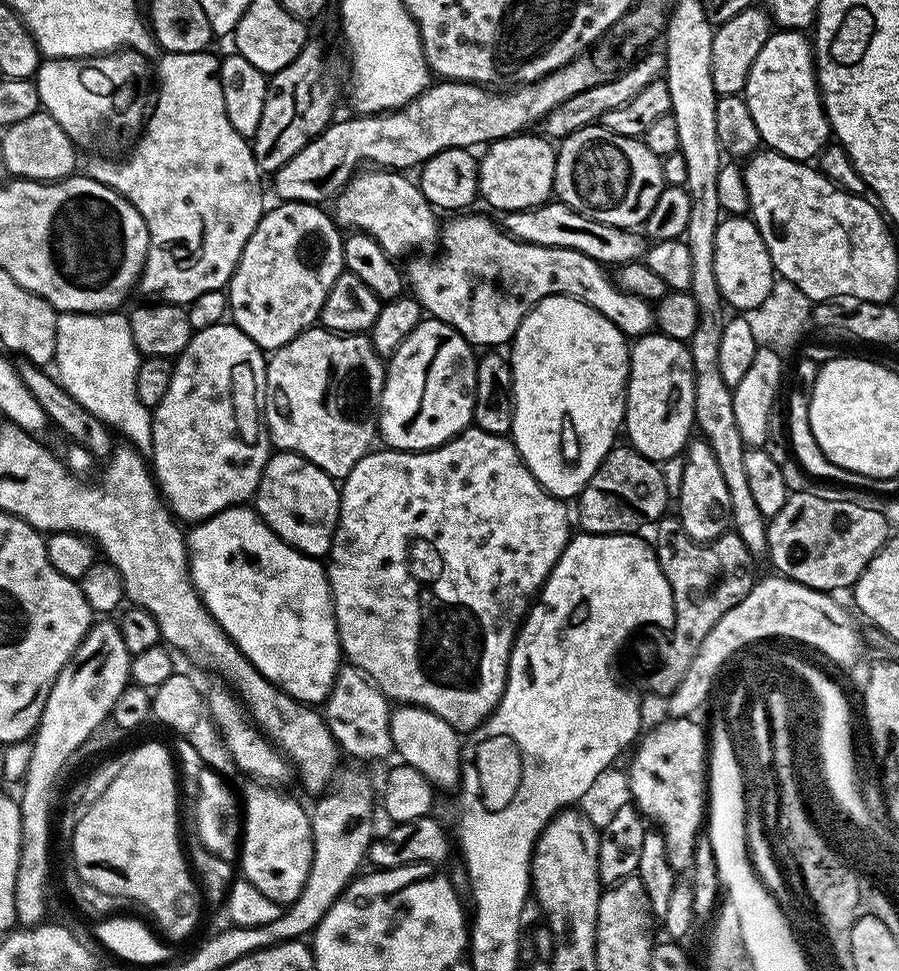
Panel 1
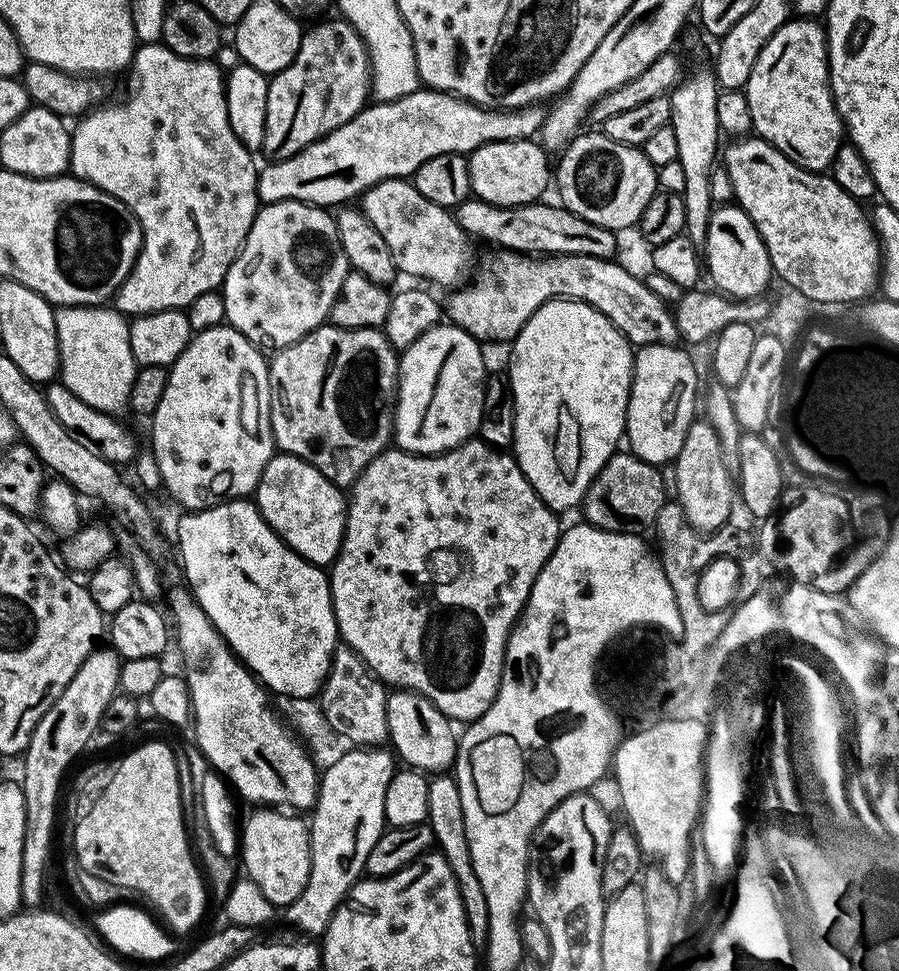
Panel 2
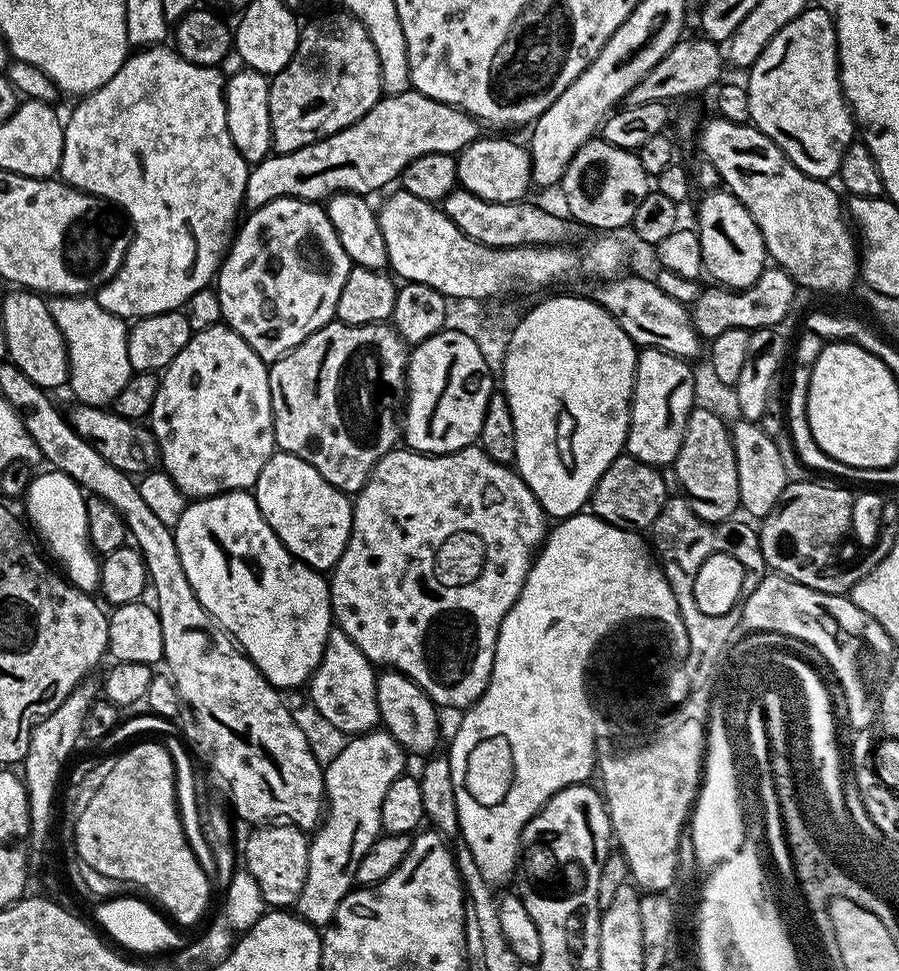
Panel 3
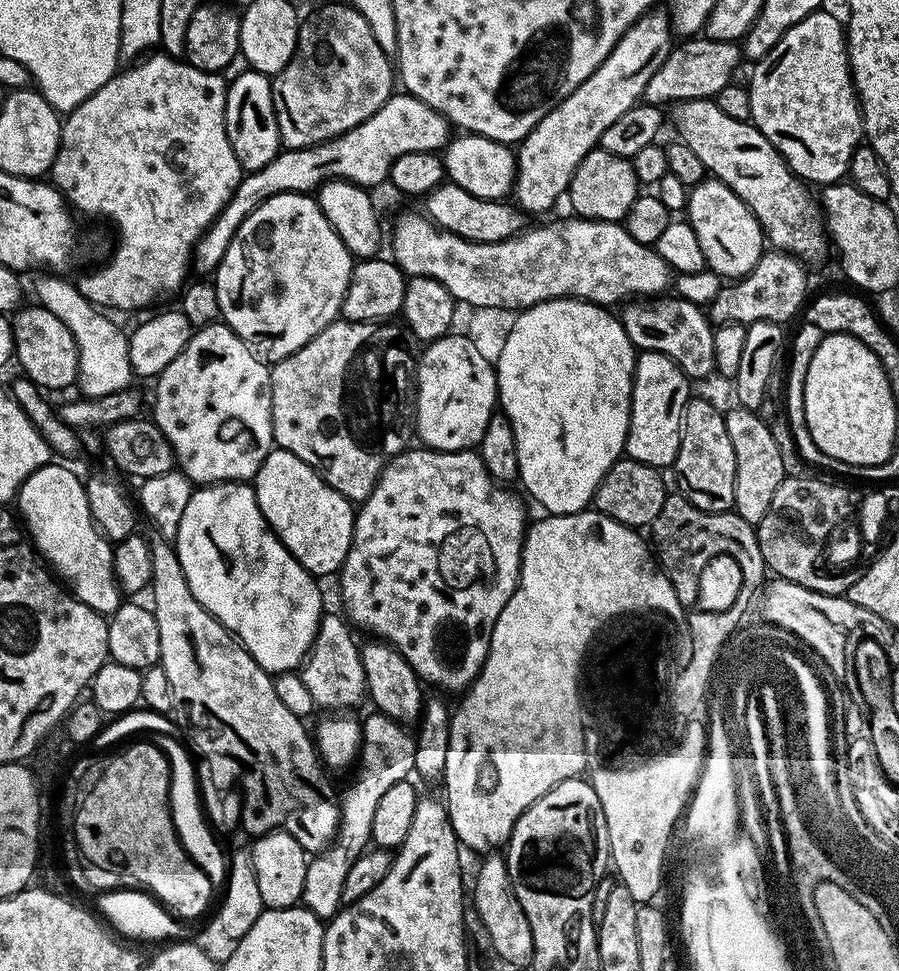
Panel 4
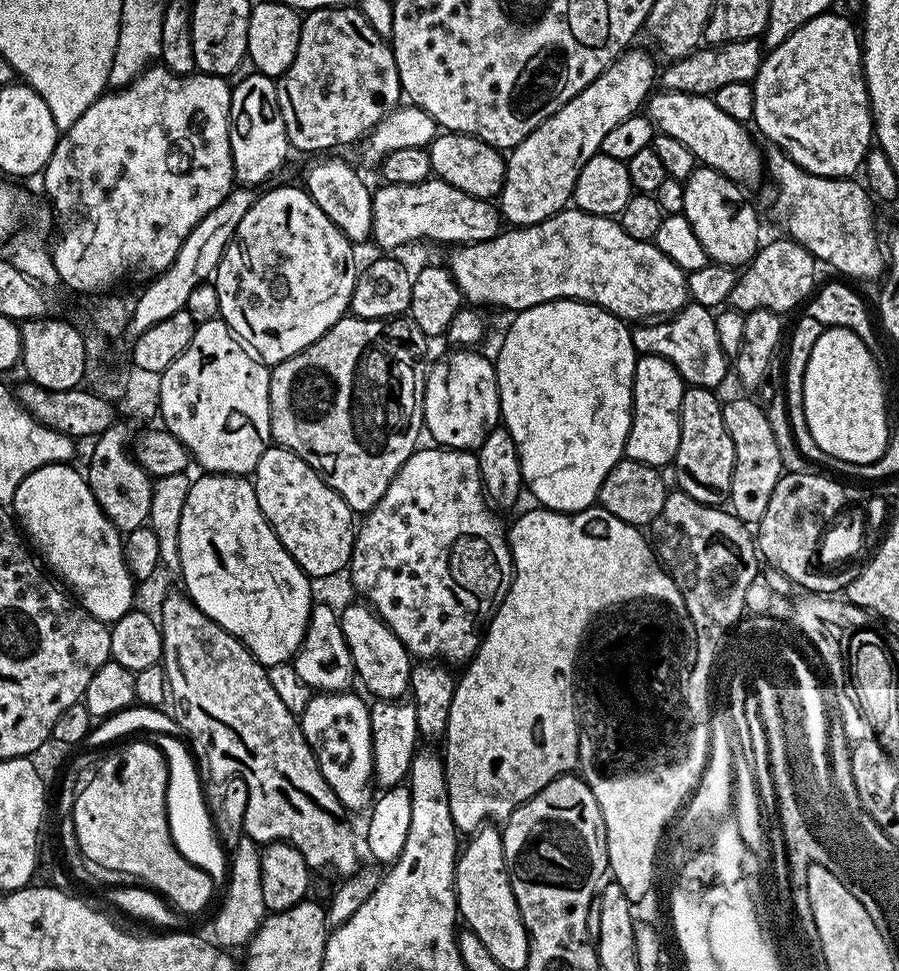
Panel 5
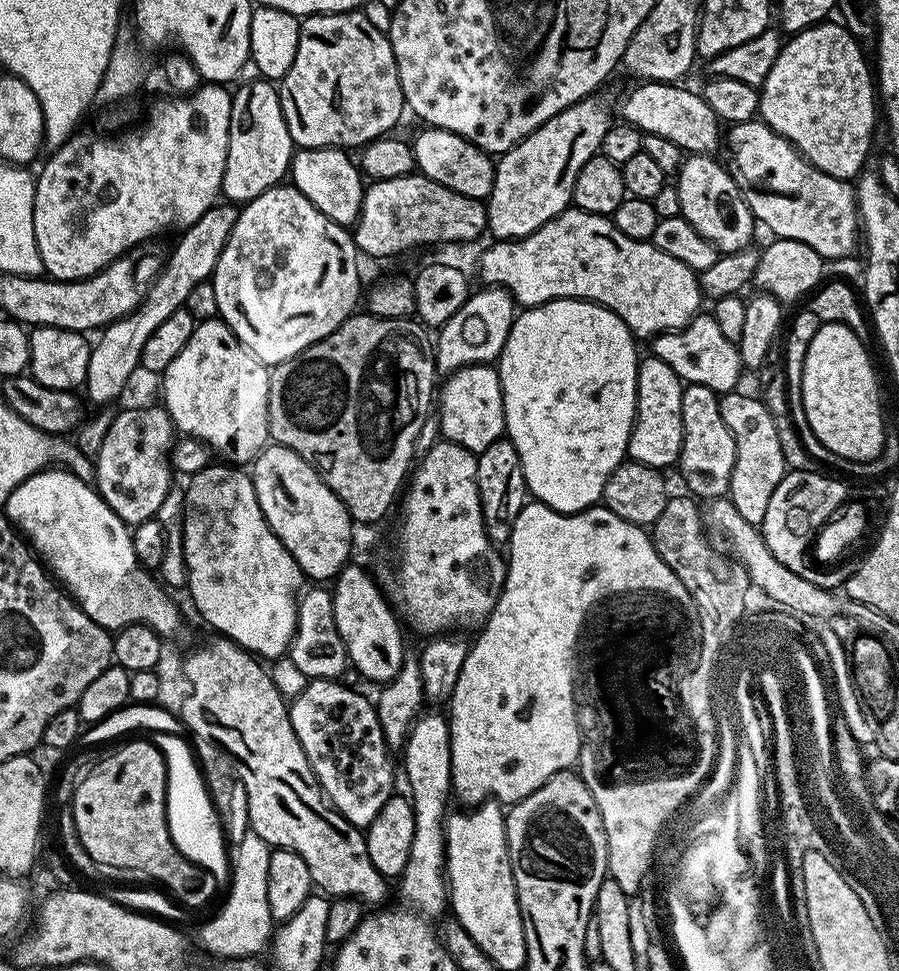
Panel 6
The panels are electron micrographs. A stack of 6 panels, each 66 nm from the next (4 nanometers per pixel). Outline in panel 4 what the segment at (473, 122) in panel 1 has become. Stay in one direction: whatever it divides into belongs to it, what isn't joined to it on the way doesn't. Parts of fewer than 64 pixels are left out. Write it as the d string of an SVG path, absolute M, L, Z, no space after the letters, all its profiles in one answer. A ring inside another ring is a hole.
M394 94L377 112L370 114L370 118L366 118L358 126L354 126L348 132L337 136L335 140L324 140L320 144L311 144L308 148L281 150L269 164L262 166L262 170L241 175L240 184L234 190L230 202L226 202L226 206L220 211L218 218L204 231L204 237L196 243L194 253L195 271L197 268L200 274L215 273L234 238L234 234L238 230L238 226L242 226L245 218L254 210L258 210L258 206L262 206L262 202L266 202L283 192L311 193L319 188L321 184L325 184L327 180L348 180L352 184L359 184L362 188L375 189L375 184L380 184L383 180L385 183L391 177L394 162L398 162L398 158L402 154L414 154L415 152L439 153L450 139L448 131L450 131L448 119L441 112L426 106L426 102L422 102L413 96Z

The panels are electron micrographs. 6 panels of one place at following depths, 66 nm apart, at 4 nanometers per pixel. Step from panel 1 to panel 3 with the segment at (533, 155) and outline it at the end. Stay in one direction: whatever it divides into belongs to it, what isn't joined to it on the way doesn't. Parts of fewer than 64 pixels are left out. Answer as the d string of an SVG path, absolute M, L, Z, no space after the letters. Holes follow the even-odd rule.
M475 140L456 156L456 179L463 191L483 200L511 204L523 201L528 188L533 187L531 151L512 140Z

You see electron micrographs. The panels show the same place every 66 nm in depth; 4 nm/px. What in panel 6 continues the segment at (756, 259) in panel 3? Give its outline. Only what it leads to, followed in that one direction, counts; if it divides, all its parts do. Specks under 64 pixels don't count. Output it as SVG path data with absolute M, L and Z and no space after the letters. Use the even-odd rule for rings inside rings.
M692 154L680 165L674 176L678 190L680 215L716 248L717 253L741 251L753 243L752 224L754 217L744 195L738 190L732 173L723 163L720 164L708 154Z

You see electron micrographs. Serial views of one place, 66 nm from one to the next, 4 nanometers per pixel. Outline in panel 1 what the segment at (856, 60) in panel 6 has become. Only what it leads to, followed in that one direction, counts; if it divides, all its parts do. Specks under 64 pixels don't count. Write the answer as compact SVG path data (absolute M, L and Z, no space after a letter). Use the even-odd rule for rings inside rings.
M800 30L773 31L766 46L758 50L754 66L750 66L742 95L750 106L761 141L786 158L808 162L819 157L820 151L829 143L830 129L816 81L814 44L804 36L807 35Z

